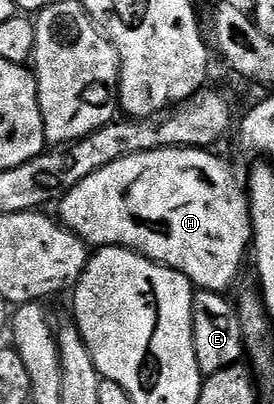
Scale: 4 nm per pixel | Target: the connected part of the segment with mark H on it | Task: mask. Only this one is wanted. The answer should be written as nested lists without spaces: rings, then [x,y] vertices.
[[[155,148],[110,162],[60,197],[58,219],[89,246],[128,248],[155,264],[178,270],[197,289],[227,293],[244,255],[253,247],[252,219],[245,189],[236,185],[231,170],[214,153],[203,148]]]

